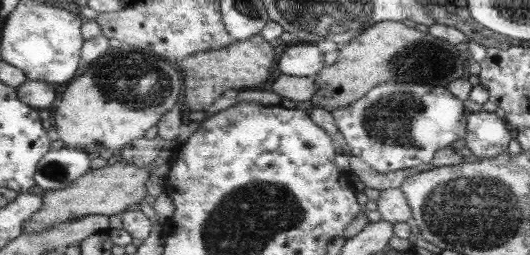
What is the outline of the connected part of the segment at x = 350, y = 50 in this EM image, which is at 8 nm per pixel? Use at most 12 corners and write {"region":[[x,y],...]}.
{"region":[[380,22],[315,77],[313,107],[336,111],[375,87],[447,87],[467,53]]}

